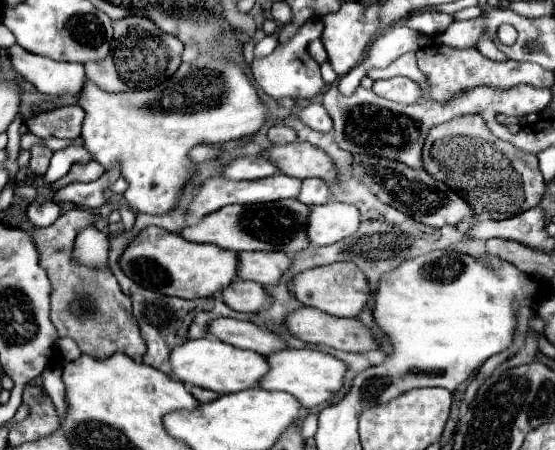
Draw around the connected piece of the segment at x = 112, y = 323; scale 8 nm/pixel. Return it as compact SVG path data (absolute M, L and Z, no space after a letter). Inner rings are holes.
M70 209L56 219L54 225L46 229L32 227L26 217L20 229L32 233L38 249L40 249L40 265L48 271L52 281L52 313L50 319L58 329L60 337L70 337L78 343L80 351L90 357L110 357L112 353L124 353L134 361L142 361L146 353L144 339L140 335L138 323L132 315L130 297L126 297L116 285L116 277L108 269L88 269L78 265L72 259L72 247L76 235L94 225L96 215L82 209ZM90 279L92 279L92 297L90 297Z

